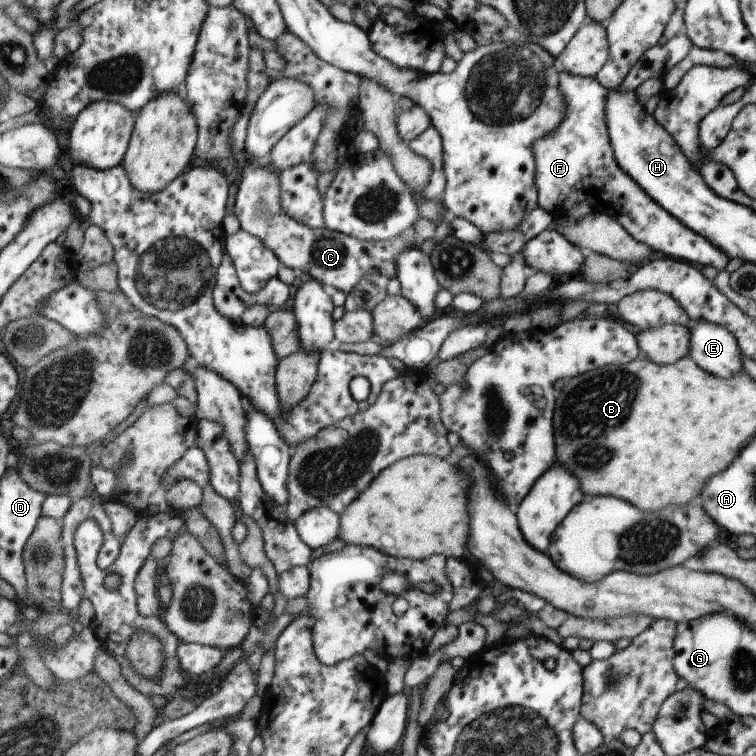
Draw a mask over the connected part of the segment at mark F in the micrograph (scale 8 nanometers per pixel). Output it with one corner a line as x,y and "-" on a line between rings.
558,68
557,84
564,93
565,116
553,132
541,136
532,148
536,164
537,207
555,218
566,215
573,204
587,202
591,213
614,218
635,242
646,244
656,255
723,270
727,266
727,256
651,202
651,197
615,162
612,147
603,144
603,134
606,134
603,116
605,89
595,77
573,76

